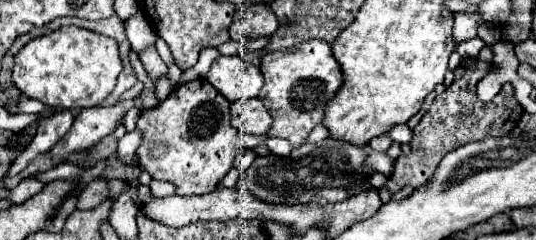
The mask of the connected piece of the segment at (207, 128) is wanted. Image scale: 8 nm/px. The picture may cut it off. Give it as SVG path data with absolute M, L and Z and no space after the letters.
M206 79L190 81L172 91L158 109L140 115L136 129L142 133L142 143L136 149L140 169L148 171L156 181L172 183L176 195L206 195L214 191L242 151L238 147L240 131L234 131L230 123L230 101Z

